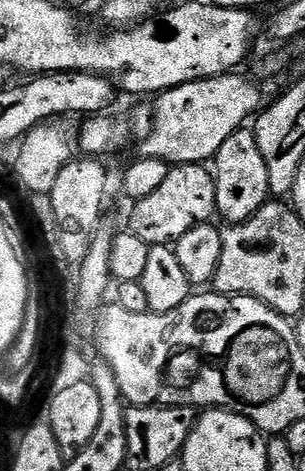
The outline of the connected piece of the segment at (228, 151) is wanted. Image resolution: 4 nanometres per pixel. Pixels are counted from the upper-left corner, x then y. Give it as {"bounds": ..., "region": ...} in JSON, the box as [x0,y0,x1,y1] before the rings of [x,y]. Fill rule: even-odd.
{"bounds":[212,127,271,222],"region":[[[243,127],[228,135],[224,147],[220,147],[220,151],[212,159],[212,172],[218,204],[216,213],[219,218],[223,217],[223,222],[246,221],[261,205],[265,205],[271,196],[268,168],[257,147],[253,128]]]}

